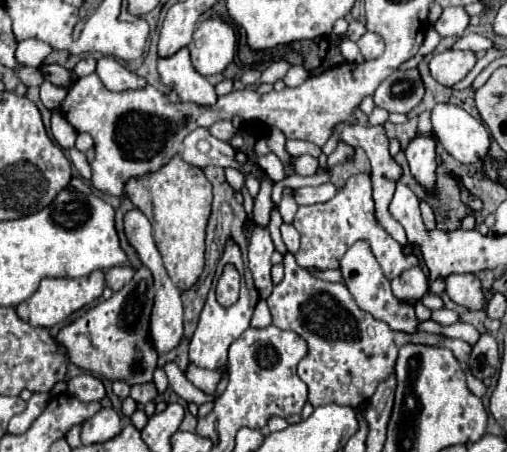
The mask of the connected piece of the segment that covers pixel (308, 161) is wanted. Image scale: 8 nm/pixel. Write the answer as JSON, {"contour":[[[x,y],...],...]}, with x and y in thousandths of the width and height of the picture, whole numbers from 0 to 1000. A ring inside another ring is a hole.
{"contour":[[[594,343],[582,356],[582,383],[590,387],[617,387],[617,369],[621,369],[621,356],[613,343]]]}

